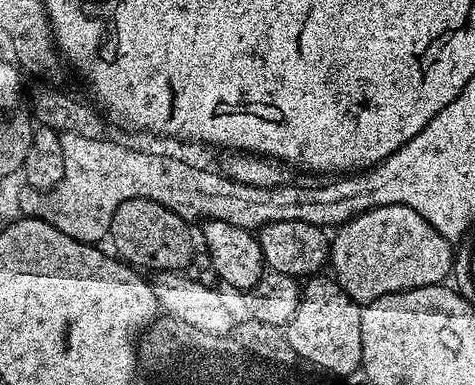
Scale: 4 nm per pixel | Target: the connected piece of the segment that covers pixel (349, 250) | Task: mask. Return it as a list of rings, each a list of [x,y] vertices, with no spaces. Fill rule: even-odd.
[[[384,206],[357,214],[332,235],[328,265],[331,267],[332,277],[337,279],[343,292],[347,292],[351,300],[364,304],[379,300],[379,296],[411,288],[442,285],[453,273],[454,253],[454,243],[435,232],[435,228],[431,228],[431,224],[427,224],[427,220],[419,216],[419,212],[411,212],[411,208],[406,206]]]

